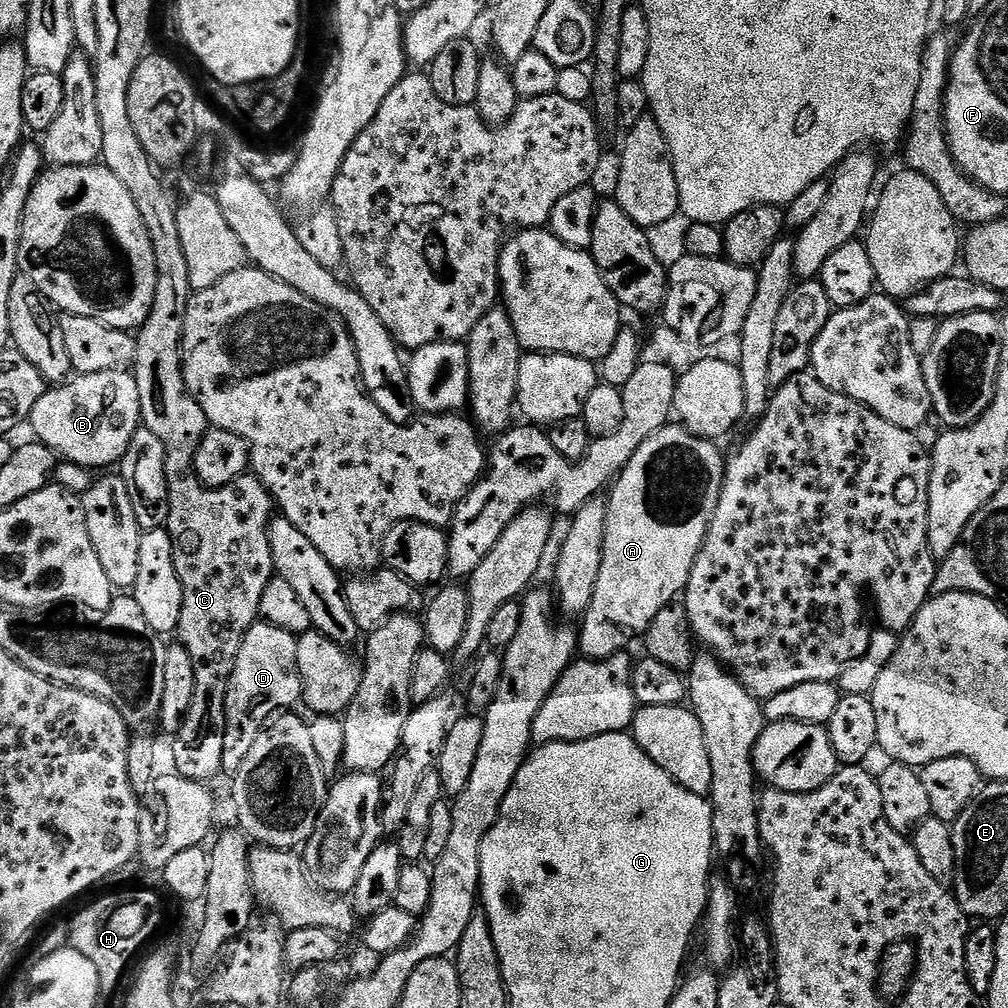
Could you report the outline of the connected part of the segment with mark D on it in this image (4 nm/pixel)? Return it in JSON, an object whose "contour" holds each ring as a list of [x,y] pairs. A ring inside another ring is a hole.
{"contour":[[[263,622],[253,624],[252,629],[242,638],[242,646],[234,658],[234,670],[230,674],[230,682],[226,690],[226,734],[222,742],[222,769],[225,773],[234,774],[246,762],[246,754],[250,754],[250,746],[254,746],[254,738],[269,723],[270,718],[285,710],[292,710],[301,703],[304,691],[302,678],[298,670],[297,637],[286,630],[278,630],[278,626],[270,626]]]}

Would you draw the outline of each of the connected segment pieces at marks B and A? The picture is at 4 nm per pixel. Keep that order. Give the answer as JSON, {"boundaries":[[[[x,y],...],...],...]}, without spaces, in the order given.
{"boundaries":[[[[117,370],[115,372],[103,372],[102,374],[86,374],[85,376],[76,376],[69,379],[67,382],[59,385],[49,387],[42,394],[42,398],[38,398],[38,402],[34,402],[34,410],[30,417],[30,425],[32,424],[32,432],[39,443],[46,445],[56,453],[57,457],[63,458],[69,464],[77,464],[89,470],[97,470],[96,468],[104,468],[100,470],[108,470],[111,466],[119,465],[120,461],[124,459],[126,454],[126,446],[130,446],[130,438],[134,438],[134,434],[142,426],[140,418],[140,399],[138,398],[138,382],[135,375],[128,370]]],[[[666,426],[658,430],[630,458],[630,462],[622,469],[620,475],[616,477],[611,485],[610,499],[608,500],[608,513],[606,514],[606,538],[604,539],[604,553],[602,554],[602,570],[598,570],[598,586],[594,586],[594,598],[590,598],[590,606],[582,617],[578,630],[578,648],[583,657],[593,660],[605,660],[606,657],[615,656],[620,651],[627,649],[628,644],[634,636],[642,636],[648,631],[650,622],[654,620],[656,614],[662,610],[662,606],[673,603],[683,593],[684,587],[688,584],[688,579],[692,573],[694,562],[704,545],[704,539],[708,533],[710,522],[714,518],[714,510],[718,510],[718,498],[722,494],[724,485],[724,466],[726,463],[725,453],[720,453],[716,449],[717,445],[711,440],[704,440],[701,436],[696,436],[683,426]]]]}

